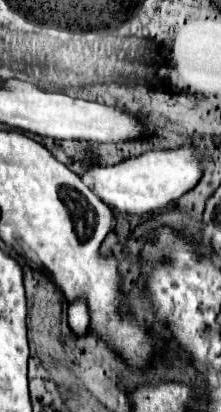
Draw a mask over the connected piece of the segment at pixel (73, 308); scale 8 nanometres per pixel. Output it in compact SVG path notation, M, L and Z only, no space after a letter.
M77 298L77 302L69 304L69 326L77 336L83 336L89 326L89 308L83 302L83 298Z

